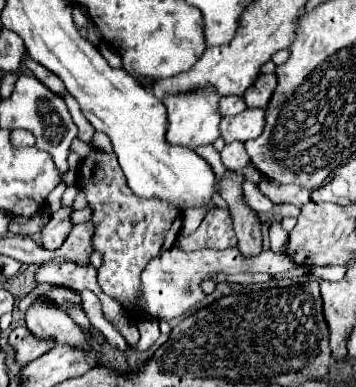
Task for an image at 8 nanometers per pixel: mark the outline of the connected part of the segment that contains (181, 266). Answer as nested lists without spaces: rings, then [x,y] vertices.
[[[176,247],[168,249],[166,253],[158,255],[154,261],[150,261],[146,265],[146,269],[142,271],[142,293],[140,293],[140,309],[134,317],[140,317],[140,313],[144,317],[150,319],[166,319],[172,321],[176,317],[182,317],[186,313],[190,313],[204,297],[206,293],[200,289],[202,281],[208,281],[214,273],[244,273],[244,271],[258,271],[258,273],[286,273],[296,269],[298,263],[294,263],[288,255],[276,255],[274,251],[262,251],[256,257],[242,257],[240,251],[236,247],[232,249],[222,249],[222,251],[214,251],[214,249],[202,249],[202,251],[192,251],[192,253],[182,253]]]

